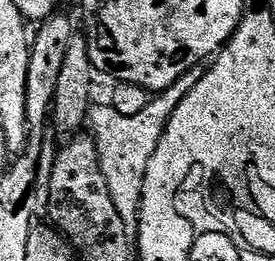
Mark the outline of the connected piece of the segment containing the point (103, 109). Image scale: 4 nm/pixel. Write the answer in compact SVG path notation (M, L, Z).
M195 67L183 75L174 85L153 96L145 109L138 115L122 115L116 111L111 104L95 104L89 110L88 127L92 139L95 141L95 148L98 149L99 167L102 169L103 176L106 177L107 188L110 189L111 200L114 201L115 208L119 215L125 219L131 218L131 213L135 212L135 205L139 204L140 196L137 193L129 195L124 193L126 189L126 179L128 175L136 175L144 163L142 163L142 152L144 151L144 127L151 126L155 131L164 131L174 110L177 109L181 101L184 100L186 93L198 85L204 76L201 68Z

